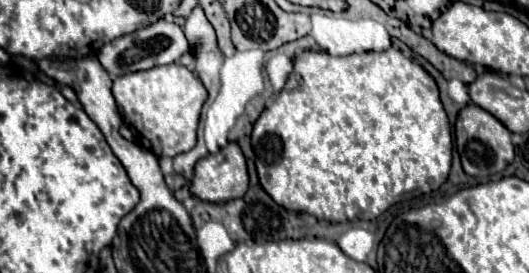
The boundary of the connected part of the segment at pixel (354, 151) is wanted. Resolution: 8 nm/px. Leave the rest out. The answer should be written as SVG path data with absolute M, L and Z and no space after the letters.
M389 47L385 51L365 51L365 53L351 53L345 57L333 57L325 51L303 51L299 57L293 61L293 73L289 75L285 87L281 93L265 107L265 111L259 115L259 119L253 125L253 135L251 135L251 145L257 157L257 173L263 189L273 197L273 201L285 209L291 211L305 211L309 215L315 215L317 219L327 219L331 223L347 223L353 219L375 219L381 213L385 213L391 205L399 203L405 193L411 191L421 191L421 193L431 193L439 189L451 169L451 149L453 149L453 136L451 127L441 99L439 99L439 89L435 79L415 61L407 59L399 49Z

